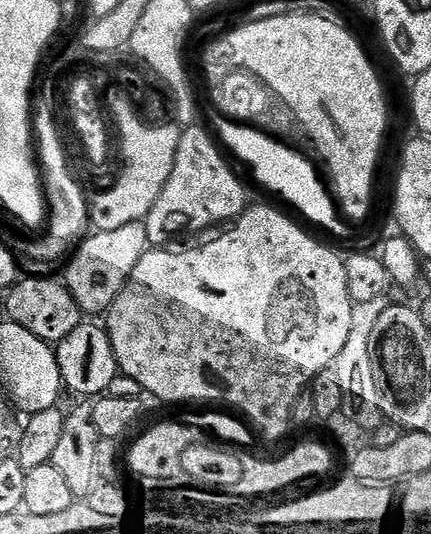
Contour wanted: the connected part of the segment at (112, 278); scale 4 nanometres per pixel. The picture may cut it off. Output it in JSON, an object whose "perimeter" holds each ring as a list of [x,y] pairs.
{"perimeter":[[[144,221],[126,223],[126,227],[118,227],[118,231],[96,231],[85,236],[67,262],[68,277],[66,276],[68,290],[74,295],[81,310],[85,314],[103,314],[111,309],[116,296],[123,291],[124,284],[130,279],[134,267],[138,267],[138,259],[142,259],[149,248],[148,226]]]}

